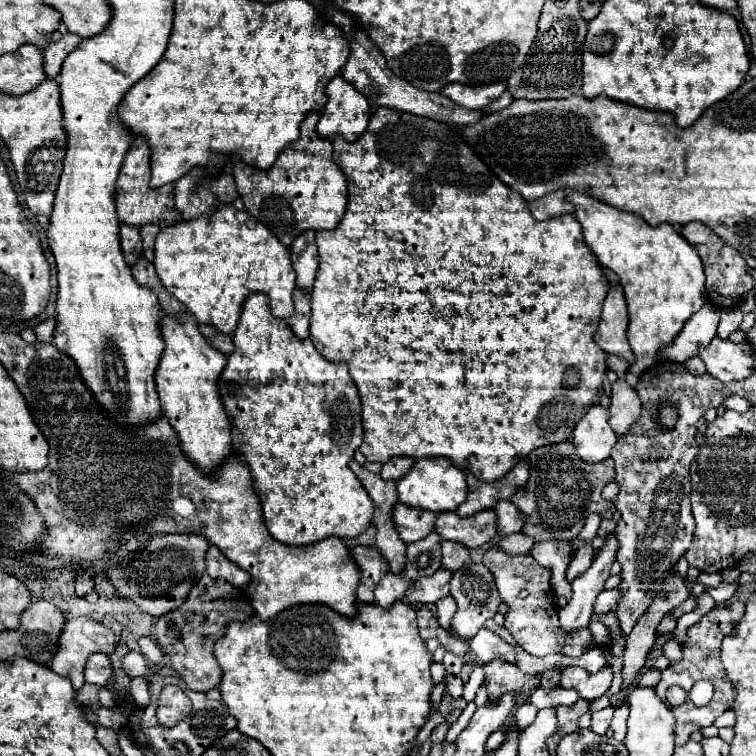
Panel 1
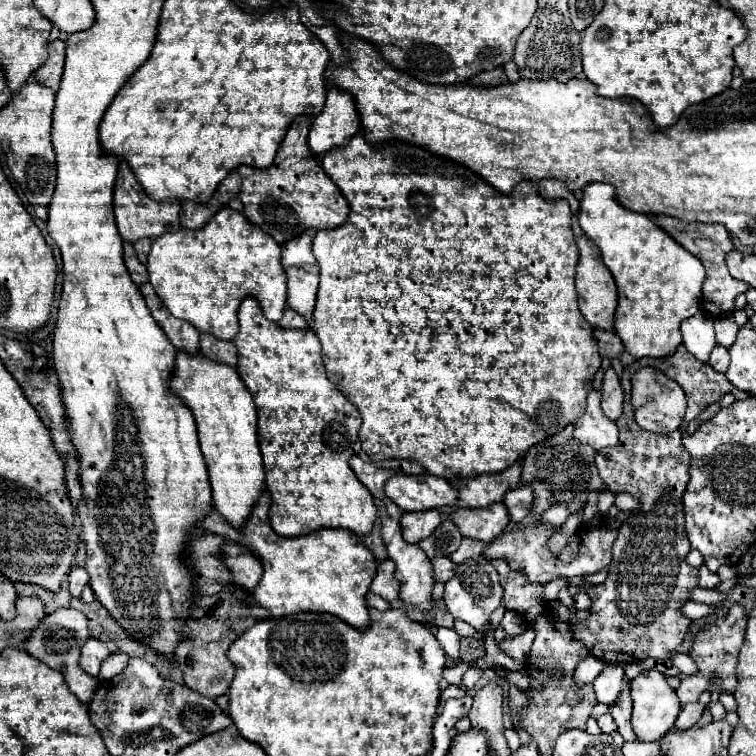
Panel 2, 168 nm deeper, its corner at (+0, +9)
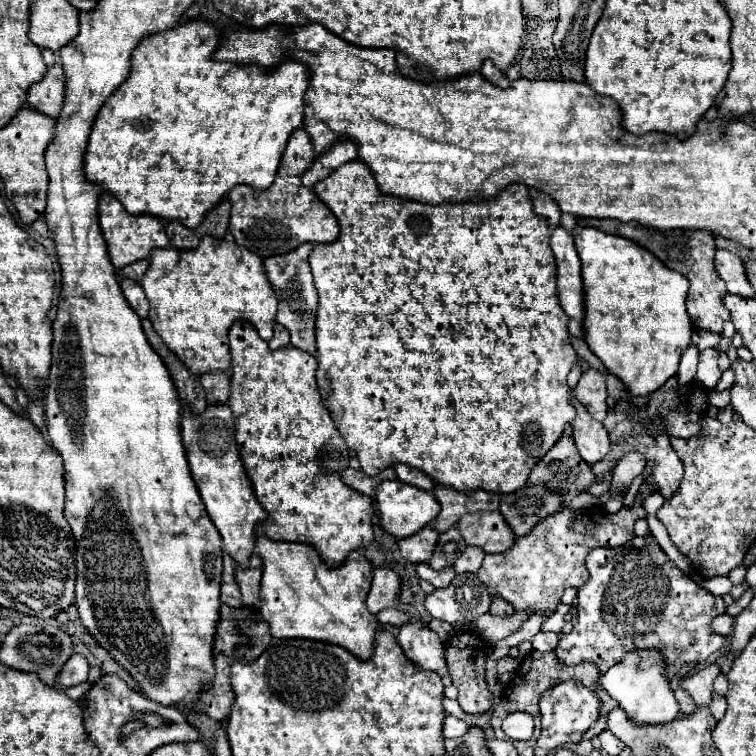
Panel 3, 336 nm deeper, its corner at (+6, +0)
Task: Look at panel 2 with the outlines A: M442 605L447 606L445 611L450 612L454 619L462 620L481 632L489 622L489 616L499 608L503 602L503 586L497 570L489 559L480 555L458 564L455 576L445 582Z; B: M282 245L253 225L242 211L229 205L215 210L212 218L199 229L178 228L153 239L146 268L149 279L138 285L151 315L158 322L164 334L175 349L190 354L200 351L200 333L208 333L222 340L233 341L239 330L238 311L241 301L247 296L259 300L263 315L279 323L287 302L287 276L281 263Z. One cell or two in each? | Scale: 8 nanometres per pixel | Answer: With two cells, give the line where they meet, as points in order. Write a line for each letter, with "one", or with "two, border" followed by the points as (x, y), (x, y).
A: one
B: two, border (148, 280), (162, 303), (175, 316), (191, 324), (199, 333)

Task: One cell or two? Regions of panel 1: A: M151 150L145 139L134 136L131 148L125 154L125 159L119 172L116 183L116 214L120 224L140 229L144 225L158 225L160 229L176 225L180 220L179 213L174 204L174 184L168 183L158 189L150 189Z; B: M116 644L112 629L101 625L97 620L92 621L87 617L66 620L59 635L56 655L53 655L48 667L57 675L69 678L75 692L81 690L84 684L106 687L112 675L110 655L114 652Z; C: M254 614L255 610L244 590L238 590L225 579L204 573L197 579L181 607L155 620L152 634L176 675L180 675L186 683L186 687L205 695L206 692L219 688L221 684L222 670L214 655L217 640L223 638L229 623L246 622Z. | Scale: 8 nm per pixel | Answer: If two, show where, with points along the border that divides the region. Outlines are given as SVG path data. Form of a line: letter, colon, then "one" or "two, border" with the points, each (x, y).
A: one
B: two, border (109, 657), (104, 653), (94, 652), (86, 659), (83, 669), (83, 678), (86, 683)
C: one

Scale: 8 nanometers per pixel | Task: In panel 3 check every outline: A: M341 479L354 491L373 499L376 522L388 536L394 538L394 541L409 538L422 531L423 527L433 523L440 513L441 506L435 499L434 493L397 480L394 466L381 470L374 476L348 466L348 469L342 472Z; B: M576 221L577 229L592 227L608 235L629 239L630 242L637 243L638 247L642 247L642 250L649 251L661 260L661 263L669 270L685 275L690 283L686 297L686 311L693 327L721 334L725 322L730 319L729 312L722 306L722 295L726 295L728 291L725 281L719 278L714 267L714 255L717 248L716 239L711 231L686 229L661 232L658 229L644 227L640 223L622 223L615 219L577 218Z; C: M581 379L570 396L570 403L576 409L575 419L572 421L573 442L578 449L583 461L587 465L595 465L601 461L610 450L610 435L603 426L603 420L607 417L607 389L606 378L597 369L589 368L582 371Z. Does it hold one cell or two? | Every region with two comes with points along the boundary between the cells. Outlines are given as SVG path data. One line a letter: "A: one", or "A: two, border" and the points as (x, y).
A: two, border (395, 478), (383, 480), (373, 492), (373, 498)
B: one
C: two, border (572, 395), (591, 416), (602, 422)

